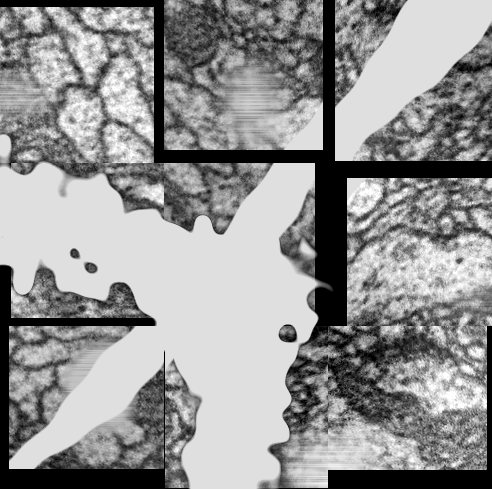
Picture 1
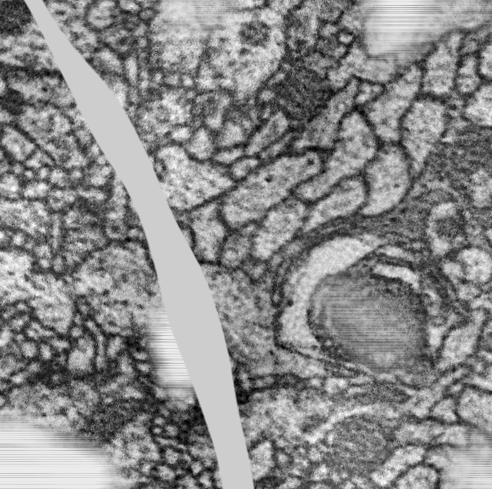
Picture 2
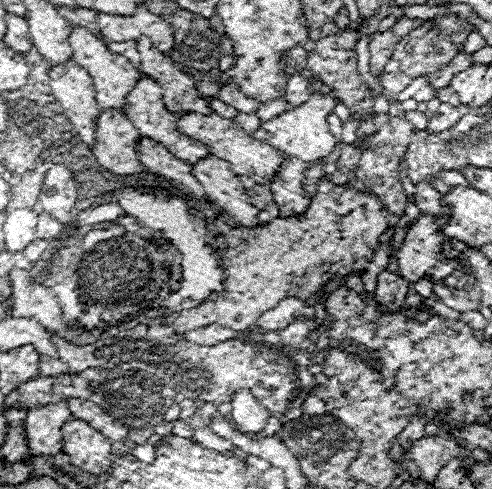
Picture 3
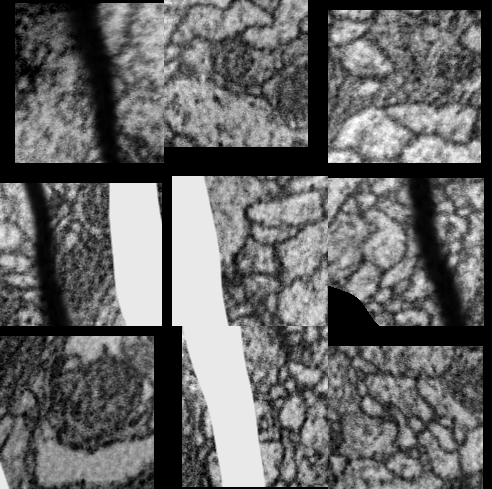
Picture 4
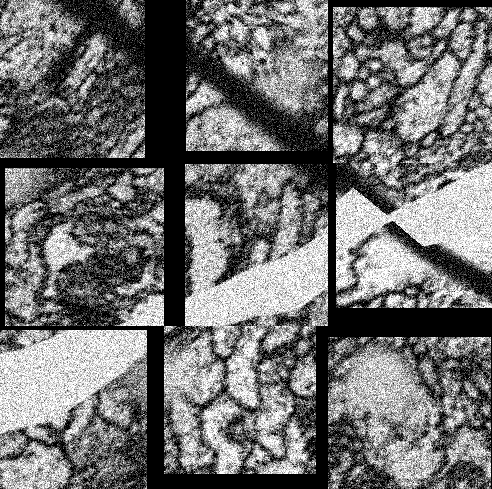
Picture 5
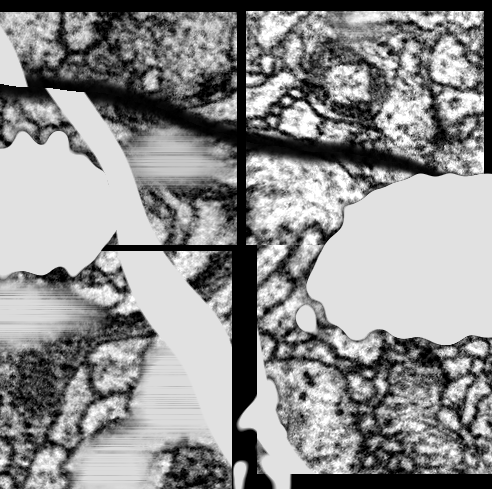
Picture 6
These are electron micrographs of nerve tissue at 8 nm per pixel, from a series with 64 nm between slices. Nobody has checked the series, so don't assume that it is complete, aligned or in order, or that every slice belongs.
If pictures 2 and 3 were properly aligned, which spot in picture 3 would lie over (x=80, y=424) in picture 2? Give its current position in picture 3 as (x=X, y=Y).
(x=394, y=361)

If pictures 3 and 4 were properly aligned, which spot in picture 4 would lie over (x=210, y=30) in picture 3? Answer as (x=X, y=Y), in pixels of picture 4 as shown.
(x=248, y=81)

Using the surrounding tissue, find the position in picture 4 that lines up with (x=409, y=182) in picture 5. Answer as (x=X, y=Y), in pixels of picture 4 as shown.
(x=187, y=387)

